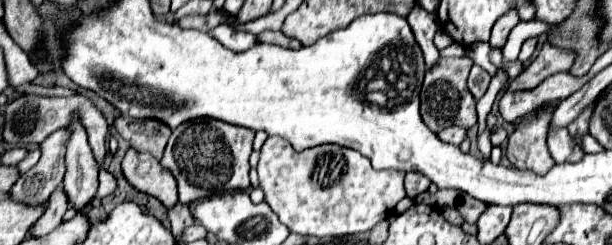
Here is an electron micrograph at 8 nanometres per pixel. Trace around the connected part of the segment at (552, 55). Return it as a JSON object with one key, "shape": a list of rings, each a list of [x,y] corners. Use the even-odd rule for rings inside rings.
{"shape":[[[547,40],[541,46],[537,58],[529,66],[523,66],[523,70],[519,72],[519,76],[515,76],[513,80],[509,80],[506,88],[511,91],[535,88],[547,76],[557,74],[557,72],[567,72],[567,68],[573,66],[575,56],[577,56],[575,50],[571,50],[571,48],[559,48],[559,46],[555,46],[555,44],[551,44]]]}

